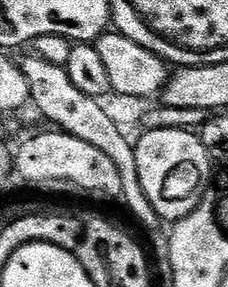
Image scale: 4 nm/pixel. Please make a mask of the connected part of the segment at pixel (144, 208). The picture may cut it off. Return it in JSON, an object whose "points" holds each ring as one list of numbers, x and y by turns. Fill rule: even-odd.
{"points":[[29,55,25,61,19,62,20,70,26,75,26,83,30,83,31,104,42,116,46,117,59,132,69,133,78,139,86,139,86,143,93,144,100,151,105,152,118,167,118,175,122,178,120,197,126,208,132,212,132,217,140,225,148,229,156,229,162,225,162,218,156,214,150,199,146,199,146,191,142,191,142,179,138,179,138,159,136,146,126,134,120,130,120,125,103,109,97,98,78,91,70,80,67,68,63,65,46,63,46,59]]}

